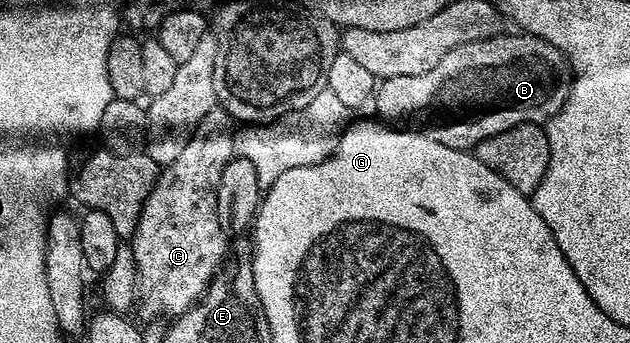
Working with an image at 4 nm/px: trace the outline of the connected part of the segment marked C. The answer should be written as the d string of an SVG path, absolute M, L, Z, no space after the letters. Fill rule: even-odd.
M219 106L212 108L210 114L202 118L182 154L178 154L178 158L174 158L174 162L167 165L158 176L156 185L144 202L136 235L130 240L140 276L146 276L154 290L164 291L162 300L168 300L170 306L178 310L178 316L188 311L203 296L230 256L229 233L224 231L222 222L218 222L218 182L224 167L234 159L236 141L233 129L228 129L233 124L232 117Z

